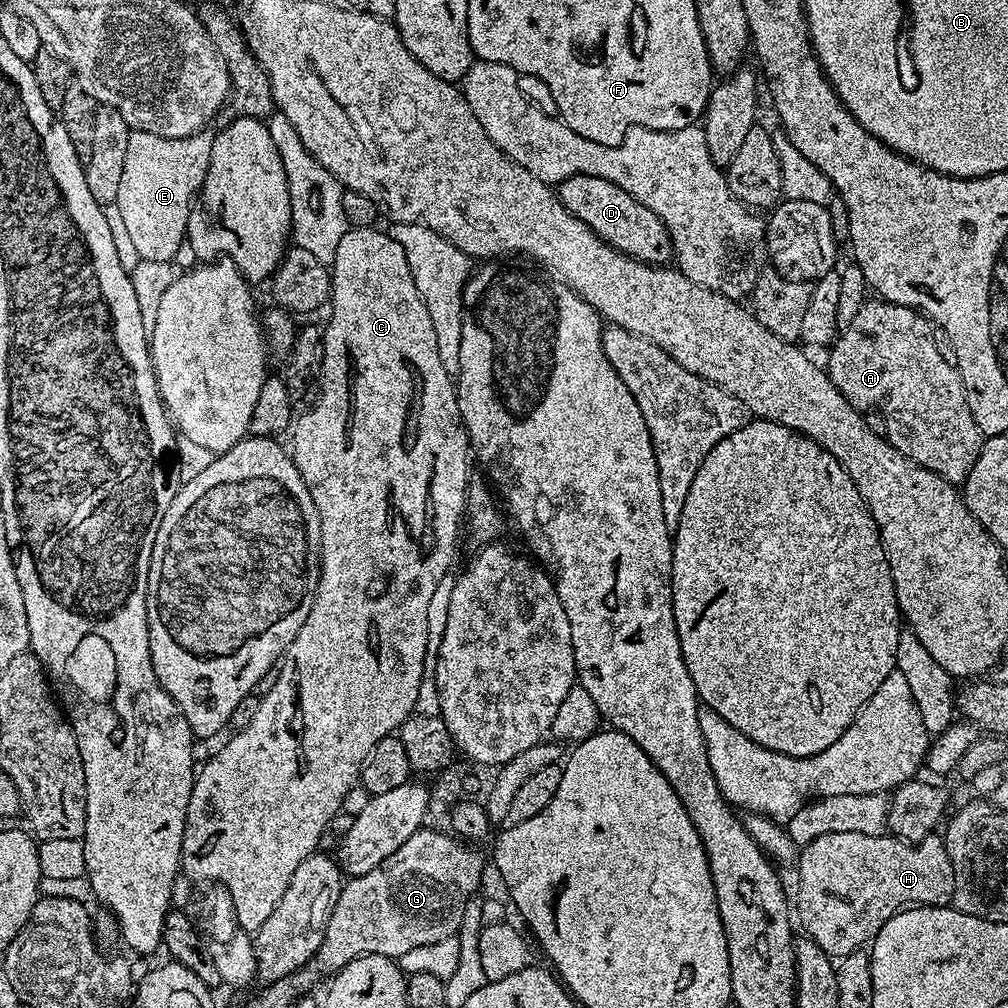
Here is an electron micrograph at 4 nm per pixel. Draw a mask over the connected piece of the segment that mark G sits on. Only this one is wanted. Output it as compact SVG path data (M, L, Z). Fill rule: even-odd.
M422 826L410 834L410 838L406 838L406 842L402 842L402 846L398 846L390 858L374 866L374 870L366 870L366 874L351 877L341 887L340 897L328 916L322 946L318 946L314 957L318 971L335 974L359 956L398 958L402 954L410 954L410 950L418 950L418 946L431 946L433 942L450 940L457 935L466 902L481 891L480 879L484 876L486 856L476 849L479 847L469 846L463 839L453 838L447 831L435 832L428 827Z

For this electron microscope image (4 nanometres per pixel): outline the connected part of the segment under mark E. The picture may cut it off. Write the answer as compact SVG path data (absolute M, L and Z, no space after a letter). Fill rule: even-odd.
M133 131L127 142L126 161L123 166L121 185L115 204L120 208L125 227L140 259L154 262L174 260L180 246L183 247L189 214L194 201L204 184L209 169L210 153L213 150L213 135L209 131L198 132L186 138L168 139L146 131Z

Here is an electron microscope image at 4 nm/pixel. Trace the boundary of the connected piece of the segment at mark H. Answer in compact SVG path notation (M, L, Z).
M860 833L823 834L799 849L799 864L796 896L794 892L794 912L799 927L801 924L803 935L833 958L849 956L851 952L871 945L878 930L882 930L894 914L913 906L948 906L954 894L954 866L950 866L943 839L936 834L928 836L921 844L909 844L907 840L897 840L891 834L874 837Z

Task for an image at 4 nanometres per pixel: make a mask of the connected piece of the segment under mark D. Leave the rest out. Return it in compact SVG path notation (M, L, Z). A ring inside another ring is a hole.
M574 174L562 183L555 185L556 196L578 218L586 222L598 238L602 238L611 248L617 248L622 254L635 256L643 264L667 265L673 259L672 239L658 214L650 206L642 206L638 198L626 194L622 186L606 182L606 178L594 178L594 174Z

